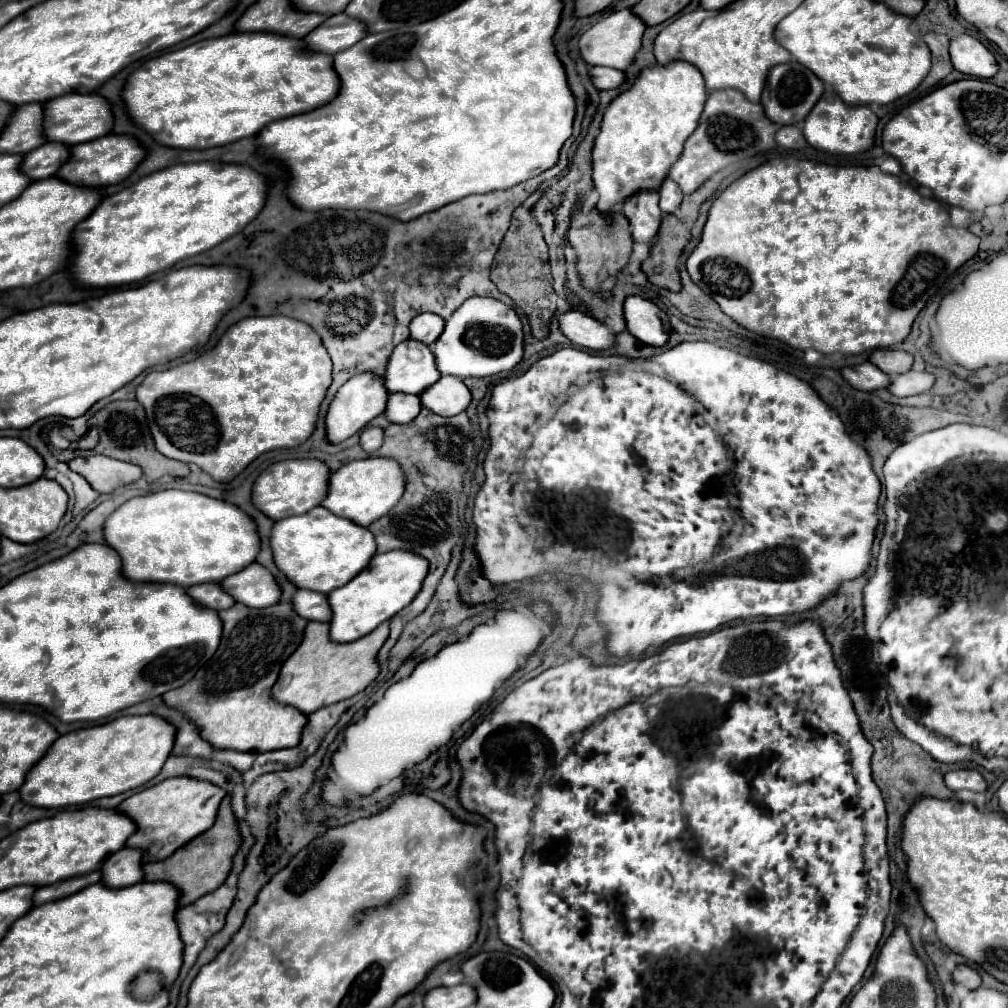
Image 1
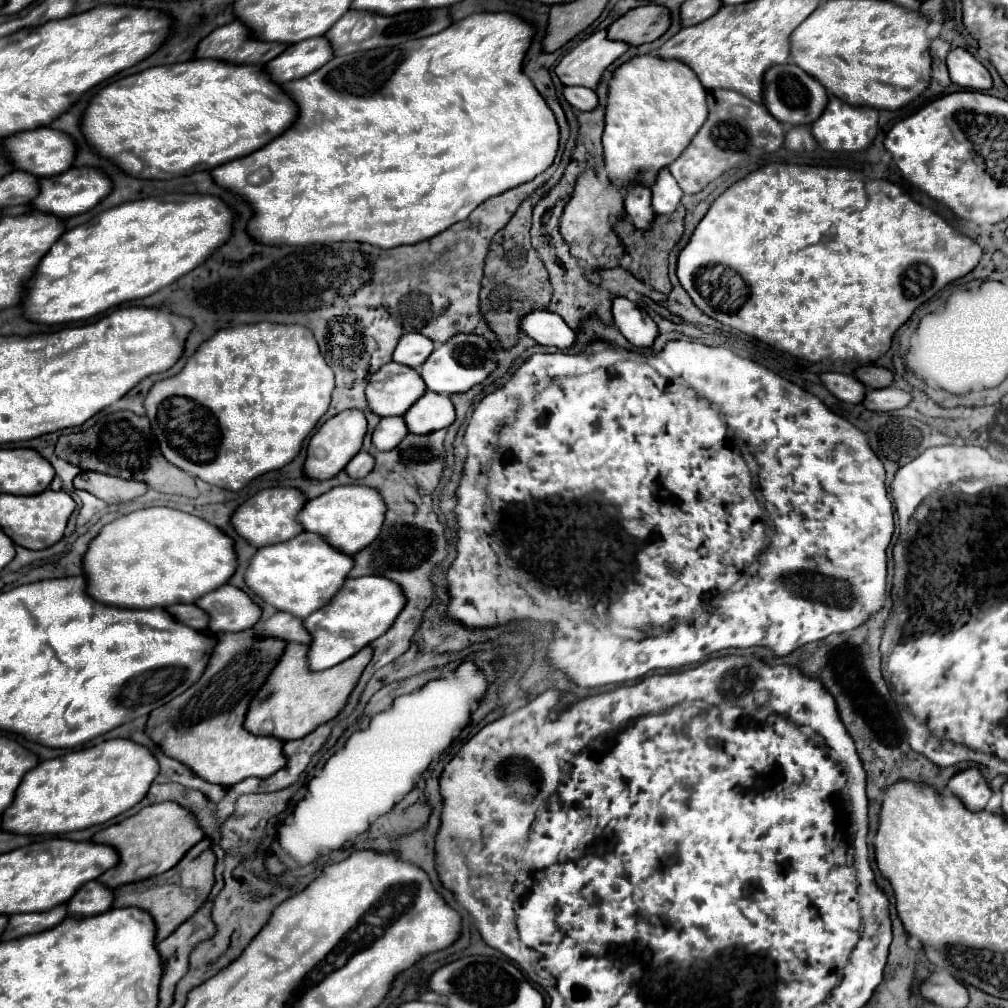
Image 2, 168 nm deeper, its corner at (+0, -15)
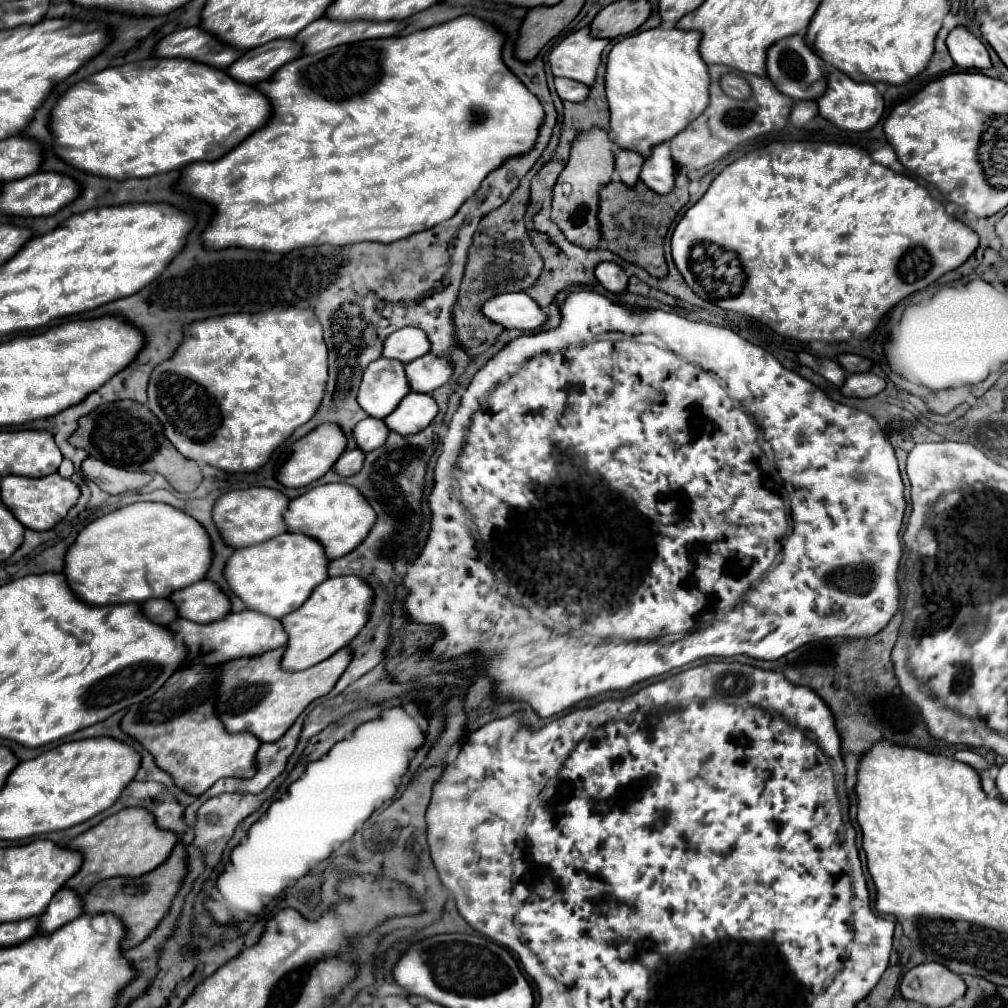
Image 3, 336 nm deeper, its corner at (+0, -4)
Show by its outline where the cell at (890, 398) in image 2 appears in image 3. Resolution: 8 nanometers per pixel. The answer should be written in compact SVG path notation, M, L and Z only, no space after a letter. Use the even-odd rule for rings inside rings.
M856 373L856 375L846 377L846 383L840 391L846 397L868 399L868 397L874 397L874 395L882 393L884 387L886 387L886 383L884 383L882 377L878 377L874 373Z

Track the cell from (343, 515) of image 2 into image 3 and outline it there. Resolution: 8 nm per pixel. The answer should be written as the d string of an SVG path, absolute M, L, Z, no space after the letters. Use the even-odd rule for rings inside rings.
M330 483L330 485L318 485L304 495L290 501L286 511L288 531L290 533L304 533L310 537L316 537L330 559L342 557L344 553L350 553L364 541L364 537L370 533L372 525L376 523L376 513L368 505L366 497L360 495L360 491L354 485L348 483Z

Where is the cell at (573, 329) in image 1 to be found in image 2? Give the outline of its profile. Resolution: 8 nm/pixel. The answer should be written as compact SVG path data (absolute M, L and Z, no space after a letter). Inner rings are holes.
M536 310L524 316L524 320L520 320L520 330L544 346L564 350L574 344L574 330L548 310Z

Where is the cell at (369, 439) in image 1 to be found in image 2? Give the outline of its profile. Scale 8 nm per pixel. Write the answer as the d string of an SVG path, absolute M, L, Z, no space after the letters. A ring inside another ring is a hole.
M358 452L358 454L348 462L348 466L346 466L344 470L346 470L346 474L348 474L350 478L360 480L360 478L364 478L372 468L374 468L374 458L372 458L368 452Z

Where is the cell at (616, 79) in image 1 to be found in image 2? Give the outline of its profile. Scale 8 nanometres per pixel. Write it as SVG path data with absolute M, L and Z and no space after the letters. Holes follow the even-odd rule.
M568 86L568 88L564 88L564 98L574 110L592 110L598 106L596 92L588 90L588 88Z

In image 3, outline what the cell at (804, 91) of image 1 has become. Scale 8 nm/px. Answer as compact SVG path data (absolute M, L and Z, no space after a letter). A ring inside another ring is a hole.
M792 37L788 41L782 41L780 45L772 45L772 49L768 49L766 73L776 89L782 95L792 97L794 101L816 101L820 95L824 95L826 89L824 61L804 45L802 37Z

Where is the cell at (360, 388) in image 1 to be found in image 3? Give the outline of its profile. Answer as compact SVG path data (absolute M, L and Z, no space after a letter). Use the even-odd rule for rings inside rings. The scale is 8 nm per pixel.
M336 423L318 425L314 431L310 431L308 435L304 435L300 441L296 441L292 445L292 451L289 449L289 457L284 462L281 462L283 463L281 465L282 469L279 469L279 466L274 468L275 473L278 474L278 481L282 485L286 485L286 487L310 485L312 481L320 479L322 475L326 475L332 469L334 461L338 461L338 457L344 453L346 445L348 445L348 441L346 441L346 435L340 429L340 425L336 425Z

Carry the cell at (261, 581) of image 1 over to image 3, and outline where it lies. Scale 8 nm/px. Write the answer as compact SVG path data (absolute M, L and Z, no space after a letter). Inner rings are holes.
M202 579L196 585L176 591L170 601L178 607L180 617L196 623L220 621L232 609L230 597L210 579Z

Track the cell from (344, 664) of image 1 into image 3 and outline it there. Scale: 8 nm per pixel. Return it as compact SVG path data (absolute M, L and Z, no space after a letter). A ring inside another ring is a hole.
M278 647L262 655L234 659L228 665L224 665L216 709L220 721L224 721L230 733L250 731L256 737L260 737L262 743L280 739L314 699L324 697L334 689L336 681L352 661L352 649L344 647L336 651L332 657L320 661L318 665L306 671L284 671L280 665L284 651L286 647Z

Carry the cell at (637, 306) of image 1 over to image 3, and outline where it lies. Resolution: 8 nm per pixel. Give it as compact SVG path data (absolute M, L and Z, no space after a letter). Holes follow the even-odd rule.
M600 263L596 267L596 279L614 295L620 295L628 289L628 275L616 263Z

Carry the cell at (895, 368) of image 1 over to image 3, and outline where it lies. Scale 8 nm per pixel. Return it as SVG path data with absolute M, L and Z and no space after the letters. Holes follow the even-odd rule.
M850 353L838 355L838 363L840 363L848 373L868 373L868 371L874 367L874 363L872 363L870 359L860 357L860 355L850 355Z

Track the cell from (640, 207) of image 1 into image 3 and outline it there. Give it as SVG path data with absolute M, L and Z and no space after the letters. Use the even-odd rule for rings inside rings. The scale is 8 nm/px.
M620 149L618 155L616 155L616 171L622 179L624 185L636 185L640 181L640 171L642 171L642 165L644 165L644 157L640 157L638 153L632 153L632 151L624 151Z

